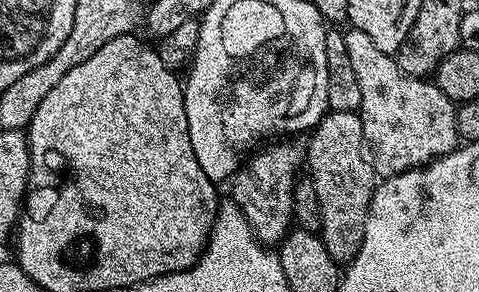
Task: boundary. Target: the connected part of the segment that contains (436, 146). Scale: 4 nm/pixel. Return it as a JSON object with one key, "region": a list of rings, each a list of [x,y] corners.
{"region":[[[350,27],[348,31],[344,33],[347,55],[351,57],[351,66],[355,70],[355,78],[363,94],[359,115],[363,122],[365,147],[369,149],[373,170],[378,177],[398,176],[400,172],[422,167],[454,151],[459,144],[457,108],[454,101],[449,100],[447,94],[443,94],[443,90],[439,90],[439,86],[432,79],[412,76],[404,72],[396,59],[390,53],[378,50],[375,42],[371,42],[371,38],[363,34],[363,30]]]}

